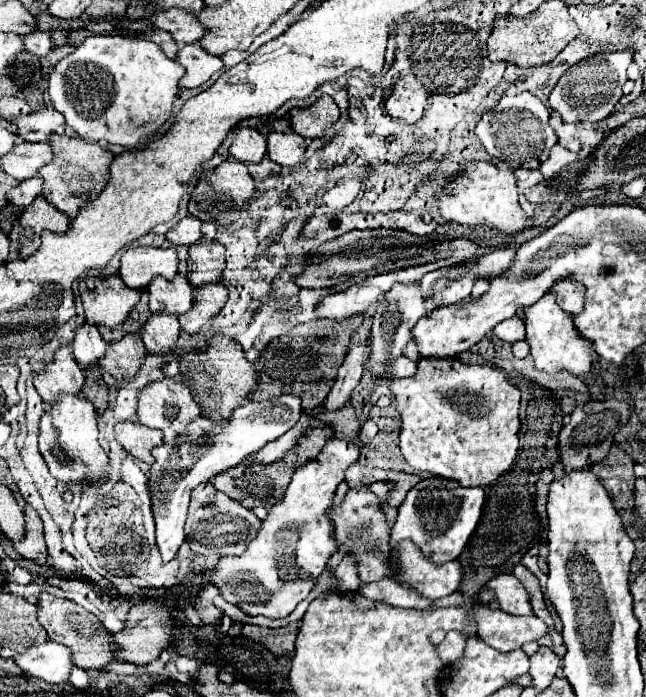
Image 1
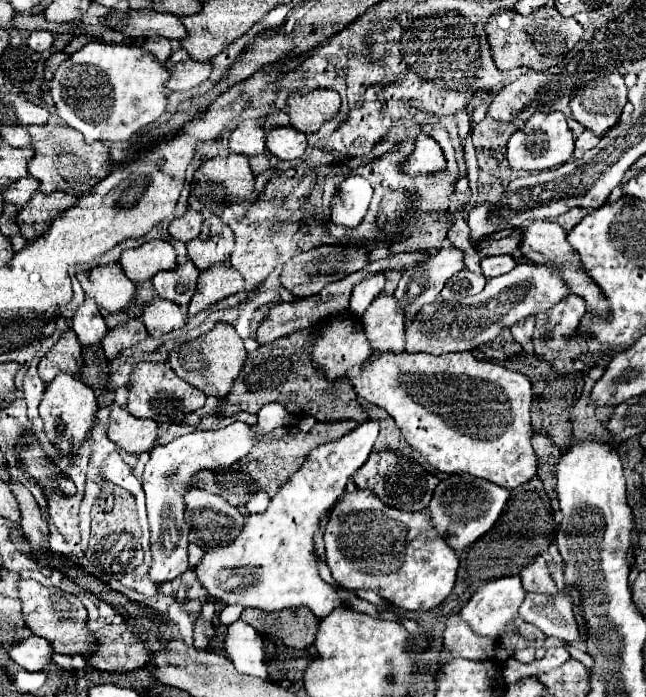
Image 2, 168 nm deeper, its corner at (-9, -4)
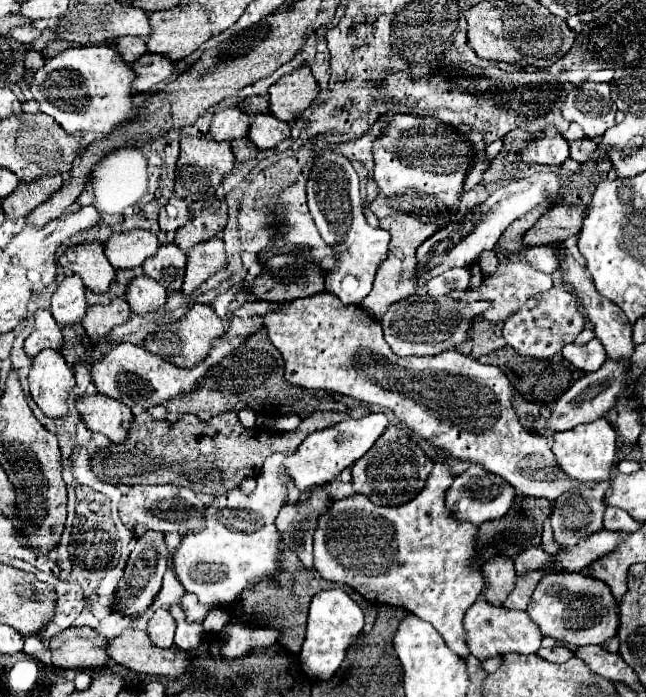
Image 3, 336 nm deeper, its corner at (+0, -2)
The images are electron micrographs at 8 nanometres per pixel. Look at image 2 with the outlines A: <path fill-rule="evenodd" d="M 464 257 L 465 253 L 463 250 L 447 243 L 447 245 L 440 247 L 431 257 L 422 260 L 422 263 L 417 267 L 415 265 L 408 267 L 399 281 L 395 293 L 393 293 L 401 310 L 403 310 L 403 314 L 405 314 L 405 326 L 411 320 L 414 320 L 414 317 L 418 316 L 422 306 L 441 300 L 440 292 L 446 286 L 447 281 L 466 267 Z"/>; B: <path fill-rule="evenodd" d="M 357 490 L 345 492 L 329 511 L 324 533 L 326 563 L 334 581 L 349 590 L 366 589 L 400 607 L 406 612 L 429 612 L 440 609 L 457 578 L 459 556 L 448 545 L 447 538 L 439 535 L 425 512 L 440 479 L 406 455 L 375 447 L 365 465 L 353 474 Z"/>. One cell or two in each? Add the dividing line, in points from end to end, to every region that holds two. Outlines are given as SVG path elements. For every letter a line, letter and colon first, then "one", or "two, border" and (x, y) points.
A: one
B: two, border (357, 489), (368, 488), (386, 504), (399, 508), (402, 511), (424, 511)

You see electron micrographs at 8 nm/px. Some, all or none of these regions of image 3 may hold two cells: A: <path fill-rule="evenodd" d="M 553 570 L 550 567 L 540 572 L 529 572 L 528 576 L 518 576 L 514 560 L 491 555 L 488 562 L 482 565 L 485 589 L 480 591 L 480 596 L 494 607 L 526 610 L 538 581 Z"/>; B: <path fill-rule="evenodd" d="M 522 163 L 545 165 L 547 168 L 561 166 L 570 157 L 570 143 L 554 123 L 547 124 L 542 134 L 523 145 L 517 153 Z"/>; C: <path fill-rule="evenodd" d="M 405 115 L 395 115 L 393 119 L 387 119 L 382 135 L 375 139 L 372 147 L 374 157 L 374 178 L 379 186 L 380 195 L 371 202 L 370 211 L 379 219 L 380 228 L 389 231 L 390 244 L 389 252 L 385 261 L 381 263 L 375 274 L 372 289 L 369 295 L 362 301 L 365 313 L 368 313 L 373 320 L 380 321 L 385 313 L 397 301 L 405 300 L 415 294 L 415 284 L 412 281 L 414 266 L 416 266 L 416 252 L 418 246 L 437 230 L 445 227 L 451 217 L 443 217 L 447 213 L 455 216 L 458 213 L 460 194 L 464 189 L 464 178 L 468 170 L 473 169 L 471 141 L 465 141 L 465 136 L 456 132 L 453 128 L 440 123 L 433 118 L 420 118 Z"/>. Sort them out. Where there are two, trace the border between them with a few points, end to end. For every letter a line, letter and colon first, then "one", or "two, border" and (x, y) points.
A: two, border (518, 576), (514, 580), (514, 585), (506, 597), (504, 605)
B: one
C: one

